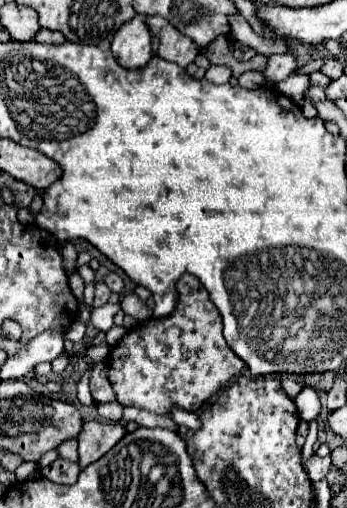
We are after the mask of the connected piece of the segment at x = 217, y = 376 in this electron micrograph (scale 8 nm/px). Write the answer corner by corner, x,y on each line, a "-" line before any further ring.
182,275
176,283
176,289
178,305
168,317
150,319
132,327
108,355
108,379
114,387
118,403
124,407
138,407
158,415
168,415
174,407
196,411
244,369
244,361
226,345
226,339
222,337
222,315
210,301
202,283
194,275

